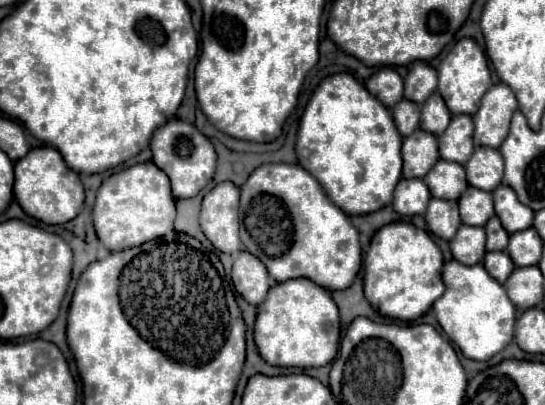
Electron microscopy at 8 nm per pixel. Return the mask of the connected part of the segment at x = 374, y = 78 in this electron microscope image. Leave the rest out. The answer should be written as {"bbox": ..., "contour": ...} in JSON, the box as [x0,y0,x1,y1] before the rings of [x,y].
{"bbox":[366,66,402,108],"contour":[[[388,66],[372,74],[366,80],[366,88],[374,98],[378,98],[388,108],[392,108],[398,100],[402,100],[402,78]]]}

